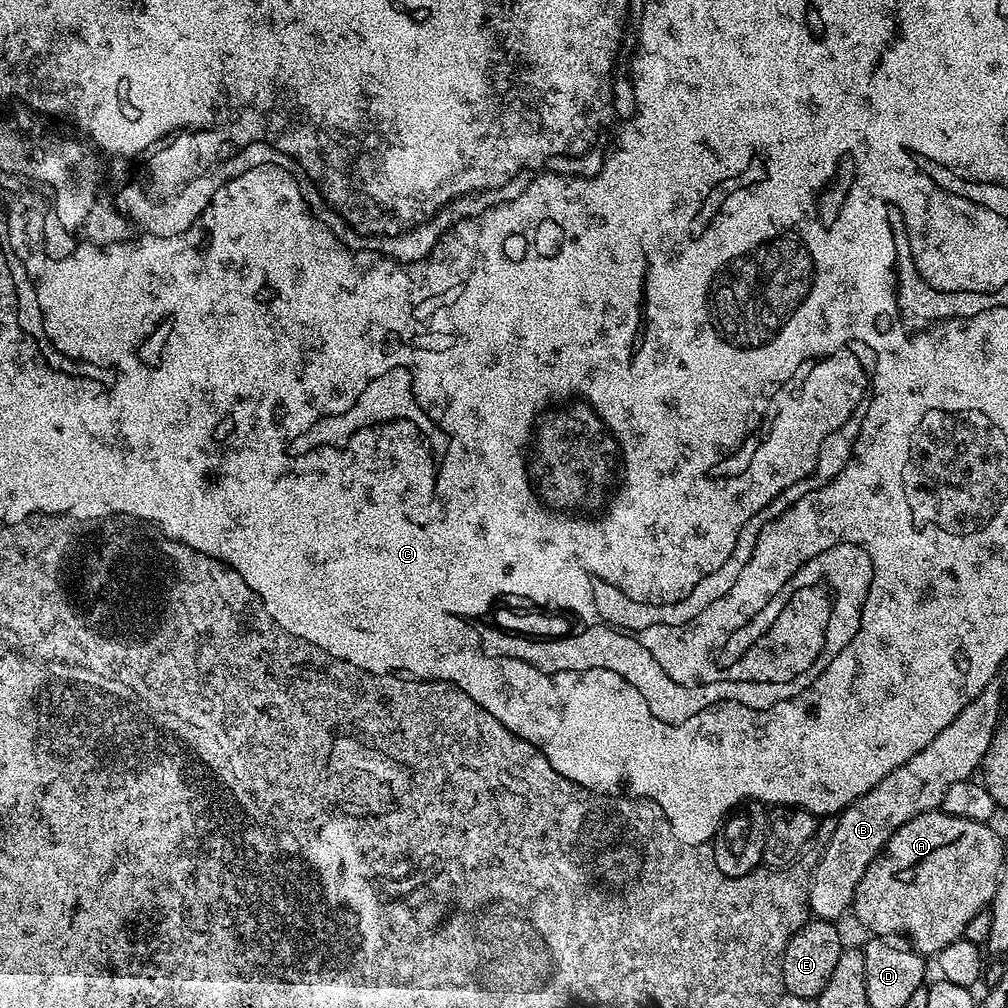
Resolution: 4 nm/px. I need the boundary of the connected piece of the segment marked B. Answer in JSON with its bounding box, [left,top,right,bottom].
[808,682,1002,921]

